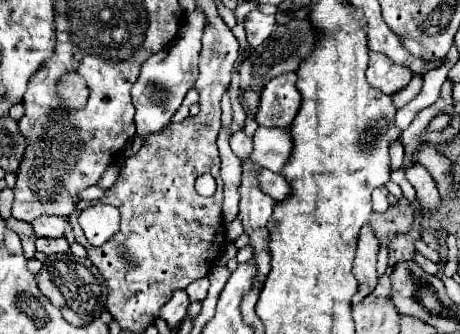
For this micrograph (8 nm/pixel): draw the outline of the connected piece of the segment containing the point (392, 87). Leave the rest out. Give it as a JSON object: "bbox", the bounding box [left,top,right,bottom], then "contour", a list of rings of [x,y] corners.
{"bbox":[367,53,413,95],"contour":[[[369,53],[371,61],[369,61],[369,69],[367,69],[367,79],[373,87],[381,89],[385,95],[395,95],[395,91],[401,91],[403,87],[407,87],[407,83],[411,81],[413,73],[407,71],[401,65],[391,63],[391,59],[387,59],[381,53]]]}

